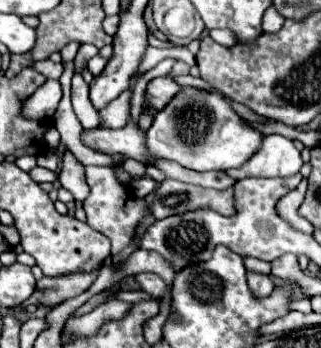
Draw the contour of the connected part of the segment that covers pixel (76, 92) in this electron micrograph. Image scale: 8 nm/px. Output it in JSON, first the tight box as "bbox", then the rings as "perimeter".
{"bbox":[71,74,99,128],"perimeter":[[[81,74],[73,76],[71,102],[73,102],[73,110],[75,110],[77,118],[81,120],[83,128],[95,128],[95,126],[99,126],[99,114],[97,114],[97,110],[93,108],[91,100],[89,100],[89,86],[81,78]]]}

